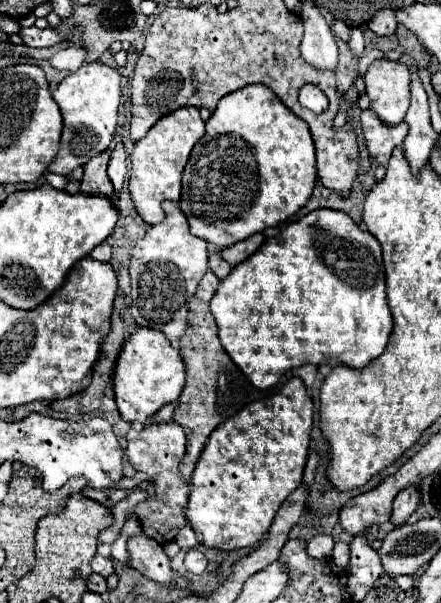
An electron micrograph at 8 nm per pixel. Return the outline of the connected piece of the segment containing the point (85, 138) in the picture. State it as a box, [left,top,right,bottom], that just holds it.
[49,62,121,176]

